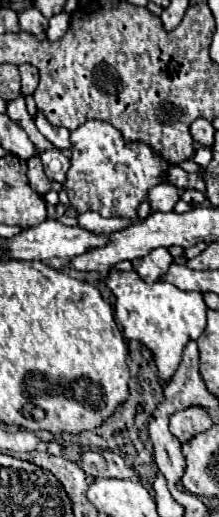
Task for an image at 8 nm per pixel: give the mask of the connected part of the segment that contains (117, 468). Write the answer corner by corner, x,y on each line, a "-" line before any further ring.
85,452
79,458
79,466
89,476
99,478
139,478
139,472
133,466
127,466
125,460
115,452

